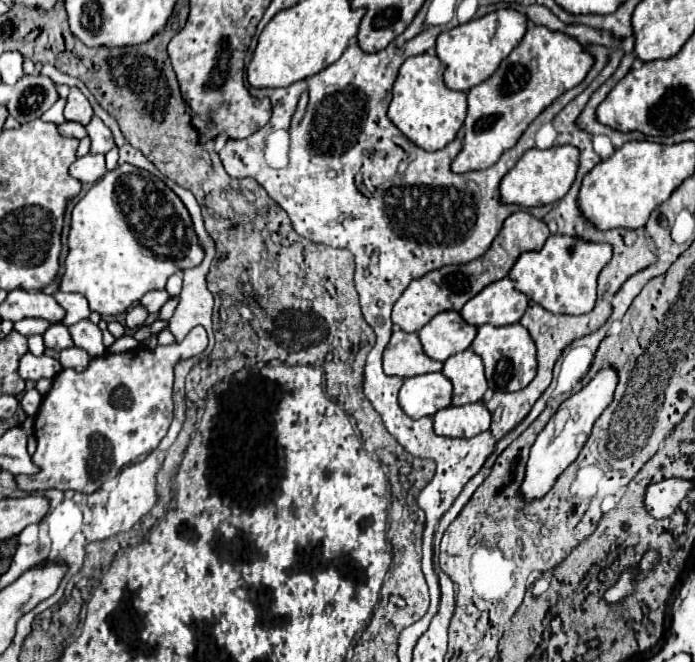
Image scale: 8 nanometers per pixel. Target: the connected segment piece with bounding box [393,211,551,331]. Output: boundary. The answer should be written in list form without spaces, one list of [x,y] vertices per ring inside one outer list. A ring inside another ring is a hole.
[[[517,211],[511,213],[499,235],[493,239],[491,247],[487,249],[485,255],[481,255],[479,259],[473,259],[469,263],[461,263],[461,265],[445,265],[441,269],[429,271],[419,279],[413,279],[409,283],[409,287],[403,291],[403,295],[397,299],[395,307],[393,307],[393,323],[399,325],[403,331],[419,331],[423,325],[429,323],[429,319],[441,311],[461,311],[463,305],[473,299],[485,285],[503,279],[509,269],[513,267],[513,263],[517,261],[519,253],[527,251],[527,249],[541,249],[543,241],[549,237],[549,229],[543,221],[539,221],[537,217],[533,217],[527,211]]]

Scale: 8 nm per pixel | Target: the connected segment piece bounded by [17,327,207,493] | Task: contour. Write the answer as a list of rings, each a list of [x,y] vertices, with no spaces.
[[[195,327],[189,331],[189,335],[181,341],[181,343],[173,343],[173,345],[157,345],[155,349],[147,349],[145,345],[139,345],[135,347],[133,351],[127,351],[127,353],[107,353],[107,355],[101,355],[101,357],[95,357],[91,359],[91,363],[87,365],[87,369],[83,371],[75,371],[75,369],[63,369],[61,373],[57,373],[57,377],[53,379],[53,389],[49,391],[49,395],[45,395],[43,399],[43,409],[41,413],[35,415],[35,437],[37,437],[37,451],[33,455],[33,461],[35,465],[41,469],[37,475],[33,477],[23,477],[23,479],[17,479],[17,485],[19,489],[23,491],[39,491],[39,489],[73,489],[73,491],[81,491],[81,493],[93,493],[95,489],[99,489],[107,479],[115,477],[121,473],[123,467],[135,463],[135,459],[143,459],[147,457],[151,451],[157,449],[159,441],[167,435],[167,429],[173,421],[173,369],[179,361],[185,361],[189,357],[195,357],[195,355],[201,355],[207,347],[207,333],[203,327]]]

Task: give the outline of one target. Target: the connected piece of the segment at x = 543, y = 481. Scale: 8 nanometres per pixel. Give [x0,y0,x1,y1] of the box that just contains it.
[519,367,617,501]

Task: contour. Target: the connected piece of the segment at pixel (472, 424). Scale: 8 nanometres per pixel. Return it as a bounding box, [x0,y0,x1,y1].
[433,401,491,437]

